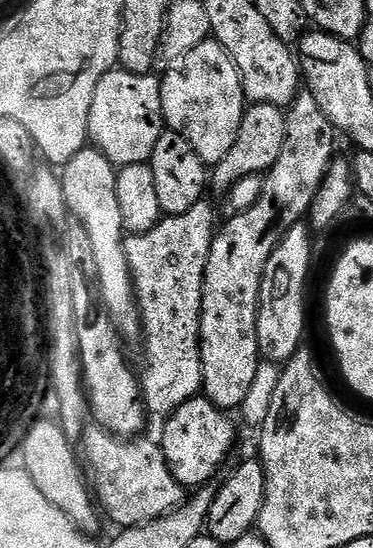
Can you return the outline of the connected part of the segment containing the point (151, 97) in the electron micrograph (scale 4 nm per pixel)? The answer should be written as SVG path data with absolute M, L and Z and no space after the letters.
M114 67L107 75L103 75L103 79L99 79L99 87L95 87L95 95L91 99L89 141L112 165L120 167L148 163L155 151L155 143L159 143L159 135L166 132L166 129L161 82L156 76L148 73L129 73L126 69Z

